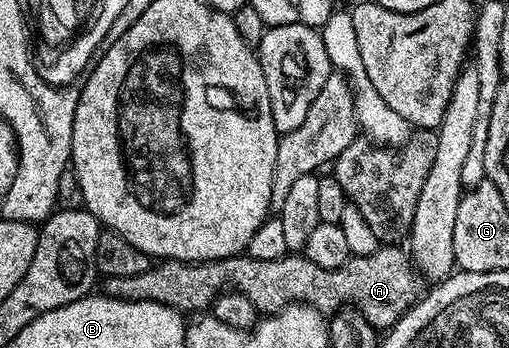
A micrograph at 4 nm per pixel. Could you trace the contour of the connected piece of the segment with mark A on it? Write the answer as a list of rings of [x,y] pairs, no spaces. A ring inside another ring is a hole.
[[[395,243],[380,244],[373,255],[350,256],[347,262],[336,269],[317,267],[305,255],[283,255],[287,257],[267,257],[262,261],[259,257],[227,257],[224,261],[169,261],[160,260],[149,271],[141,271],[141,275],[125,275],[124,277],[108,277],[102,282],[102,292],[109,297],[122,301],[152,301],[168,305],[184,315],[199,315],[210,310],[219,294],[230,287],[234,292],[244,293],[253,303],[253,307],[263,315],[280,313],[286,305],[311,305],[324,315],[334,314],[335,310],[354,307],[369,319],[376,331],[386,331],[403,318],[404,313],[412,308],[411,304],[419,297],[420,274],[417,272],[411,254],[406,248]]]

